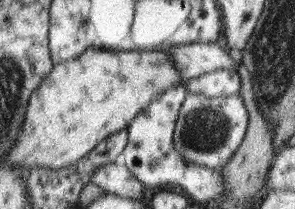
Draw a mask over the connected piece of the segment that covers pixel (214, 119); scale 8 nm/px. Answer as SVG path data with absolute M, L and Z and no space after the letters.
M187 93L174 133L175 149L197 164L221 168L241 147L246 137L248 123L248 111L240 95L209 99L203 95Z

